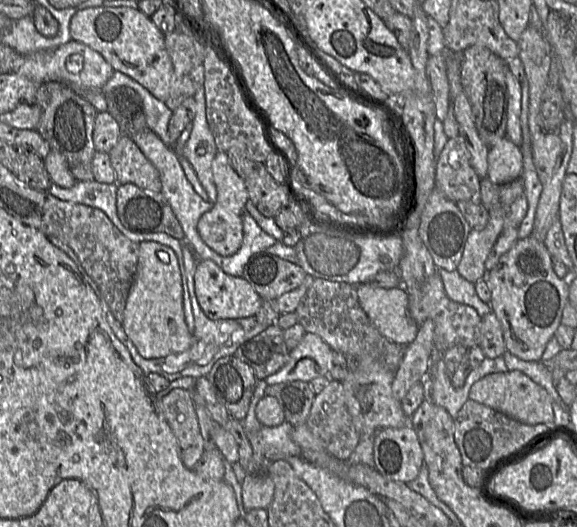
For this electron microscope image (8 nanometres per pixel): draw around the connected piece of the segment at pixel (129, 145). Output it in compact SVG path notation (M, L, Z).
M123 134L108 154L118 185L134 184L149 193L161 192L157 170L128 135Z

